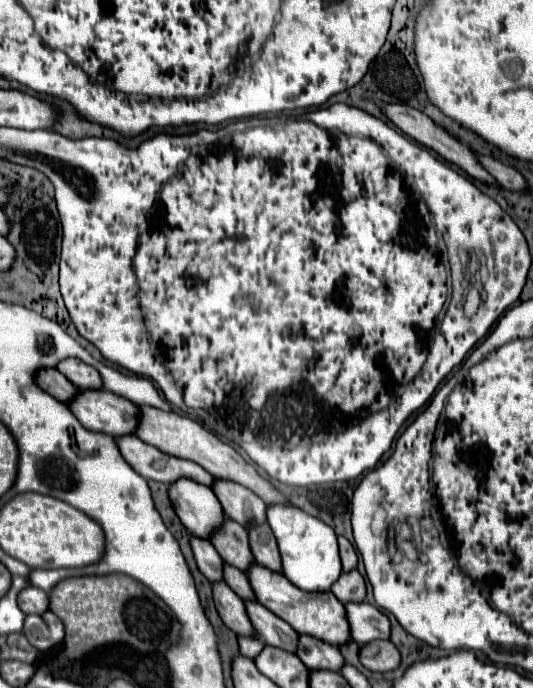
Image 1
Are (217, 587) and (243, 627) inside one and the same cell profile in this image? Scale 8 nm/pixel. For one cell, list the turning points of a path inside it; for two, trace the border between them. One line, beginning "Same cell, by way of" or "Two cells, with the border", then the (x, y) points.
Same cell, by way of (236, 605)

